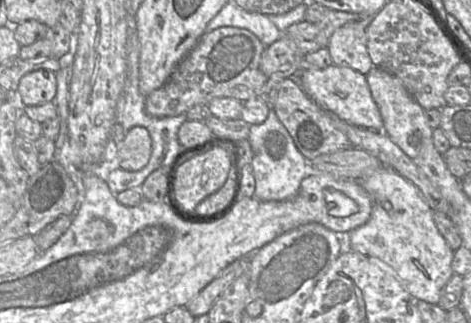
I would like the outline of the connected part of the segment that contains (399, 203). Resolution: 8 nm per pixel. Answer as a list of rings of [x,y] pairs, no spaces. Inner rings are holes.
[[[382,166],[378,170],[375,170],[372,173],[369,173],[368,175],[364,176],[361,179],[353,179],[353,180],[358,180],[360,184],[362,185],[362,187],[365,189],[365,191],[371,197],[372,212],[371,212],[370,218],[365,224],[353,229],[352,231],[350,231],[344,236],[346,247],[351,250],[357,251],[363,255],[377,257],[381,259],[382,261],[386,262],[393,269],[393,271],[397,273],[398,281],[402,284],[404,289],[407,290],[415,300],[422,300],[431,304],[438,304],[442,289],[444,288],[444,286],[447,284],[447,282],[453,275],[451,263],[452,263],[454,251],[450,248],[445,238],[437,229],[433,221],[433,215],[432,215],[433,211],[429,207],[424,197],[420,194],[418,189],[410,181],[405,179],[403,176],[401,176],[399,173],[397,173],[393,169],[388,168],[386,166]]]

